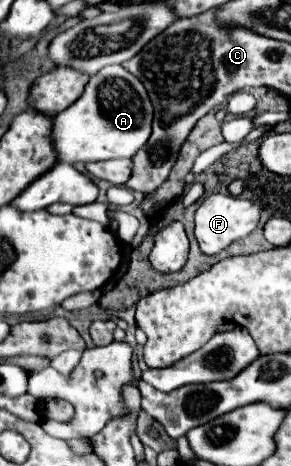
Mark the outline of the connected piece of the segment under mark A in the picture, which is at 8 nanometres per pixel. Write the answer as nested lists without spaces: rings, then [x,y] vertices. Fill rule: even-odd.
[[[105,66],[91,76],[85,92],[67,110],[55,116],[53,140],[61,162],[99,162],[131,158],[151,136],[153,104],[145,86],[123,66]]]

